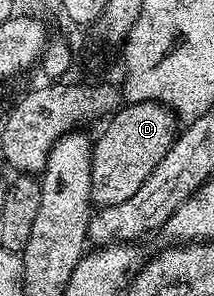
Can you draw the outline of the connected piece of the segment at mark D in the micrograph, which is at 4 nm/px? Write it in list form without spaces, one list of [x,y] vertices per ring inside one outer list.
[[[126,102],[117,113],[111,116],[101,125],[102,133],[98,140],[92,144],[92,172],[91,172],[91,201],[99,209],[108,206],[120,206],[160,166],[160,158],[168,154],[168,150],[174,145],[176,135],[176,117],[165,104],[148,102]]]

